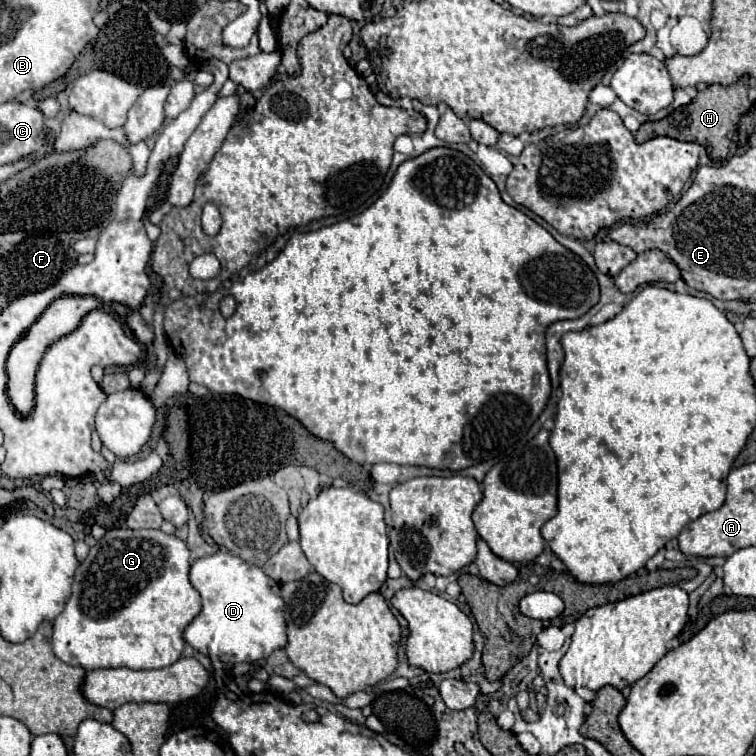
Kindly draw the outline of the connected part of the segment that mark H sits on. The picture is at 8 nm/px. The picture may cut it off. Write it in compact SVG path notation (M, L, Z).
M739 80L731 86L721 86L721 84L707 86L703 92L697 94L697 98L693 98L691 104L673 110L663 120L641 124L641 128L635 132L635 142L641 144L655 136L671 136L671 138L683 140L683 142L697 142L697 144L705 146L713 156L717 156L715 160L723 160L729 154L731 136L737 128L737 118L735 118L737 112L731 108L745 108L745 112L749 110L751 102L747 98L747 90L749 90L747 80Z

